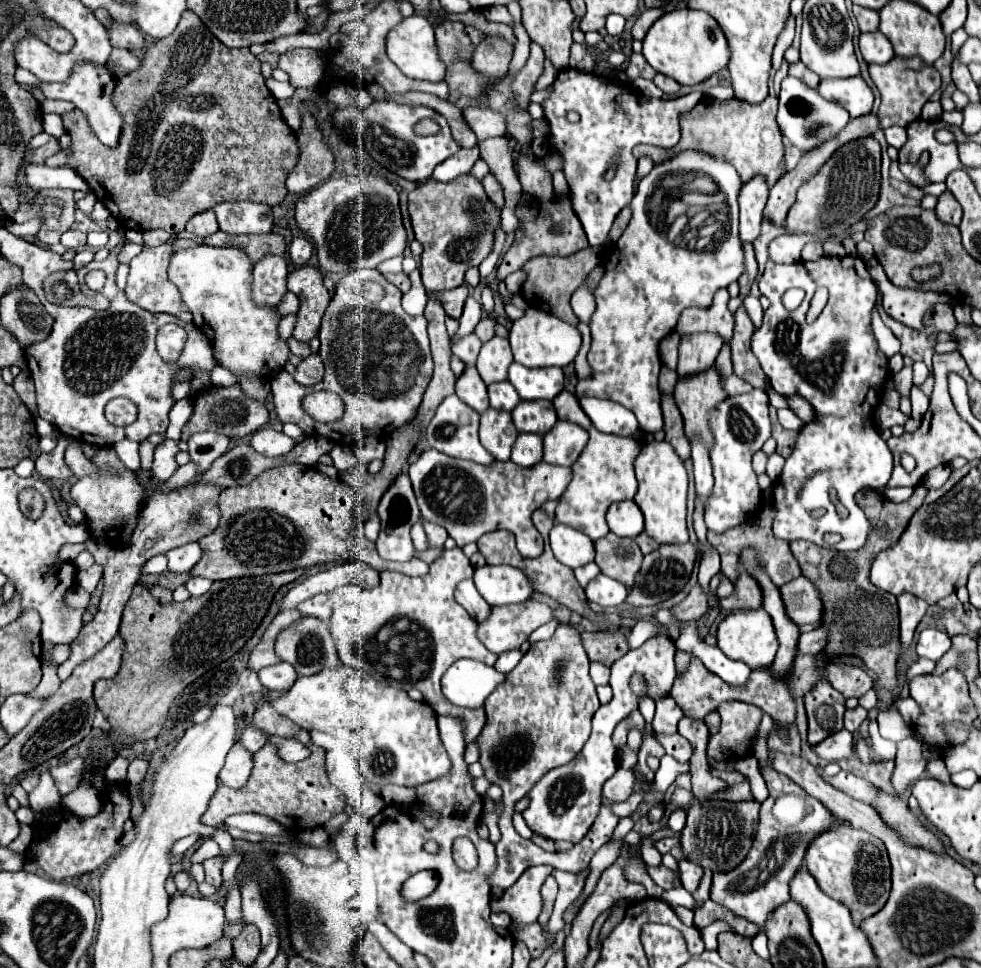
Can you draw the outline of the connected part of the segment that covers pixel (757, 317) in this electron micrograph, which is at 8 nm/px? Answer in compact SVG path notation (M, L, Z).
M748 296L748 298L744 300L744 306L746 306L746 310L748 310L748 314L750 314L752 322L754 322L754 328L760 326L760 322L762 322L762 314L764 314L760 304L760 298L758 298L758 296Z

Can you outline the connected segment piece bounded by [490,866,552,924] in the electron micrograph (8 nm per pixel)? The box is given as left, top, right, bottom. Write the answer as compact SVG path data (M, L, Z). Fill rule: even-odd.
M532 866L528 868L514 886L504 892L500 900L492 900L492 912L506 912L520 924L536 922L542 910L540 886L550 876L550 866Z

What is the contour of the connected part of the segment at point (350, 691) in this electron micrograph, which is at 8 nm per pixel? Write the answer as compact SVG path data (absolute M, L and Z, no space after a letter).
M348 666L298 678L288 692L270 698L268 702L276 712L304 730L352 730L358 738L362 778L368 784L374 784L376 790L388 784L414 788L440 778L450 770L446 750L438 736L436 712L426 702L412 700L404 690L382 686L372 676Z

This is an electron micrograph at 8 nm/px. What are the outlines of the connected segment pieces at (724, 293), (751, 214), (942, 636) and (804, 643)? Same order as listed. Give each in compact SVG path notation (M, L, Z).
M718 290L710 308L684 310L676 326L676 332L680 336L712 332L718 334L724 342L730 342L734 330L734 314L728 310L728 298L728 290Z
M756 176L752 182L744 184L740 190L740 238L742 242L754 242L760 236L762 212L768 198L768 186L764 178Z
M926 628L920 632L918 636L918 646L916 652L920 658L928 658L928 660L938 660L942 658L942 654L950 648L950 636L942 630L936 628Z
M818 626L812 632L806 632L800 636L800 652L802 654L818 654L820 650L826 648L828 642L828 628L826 626Z

